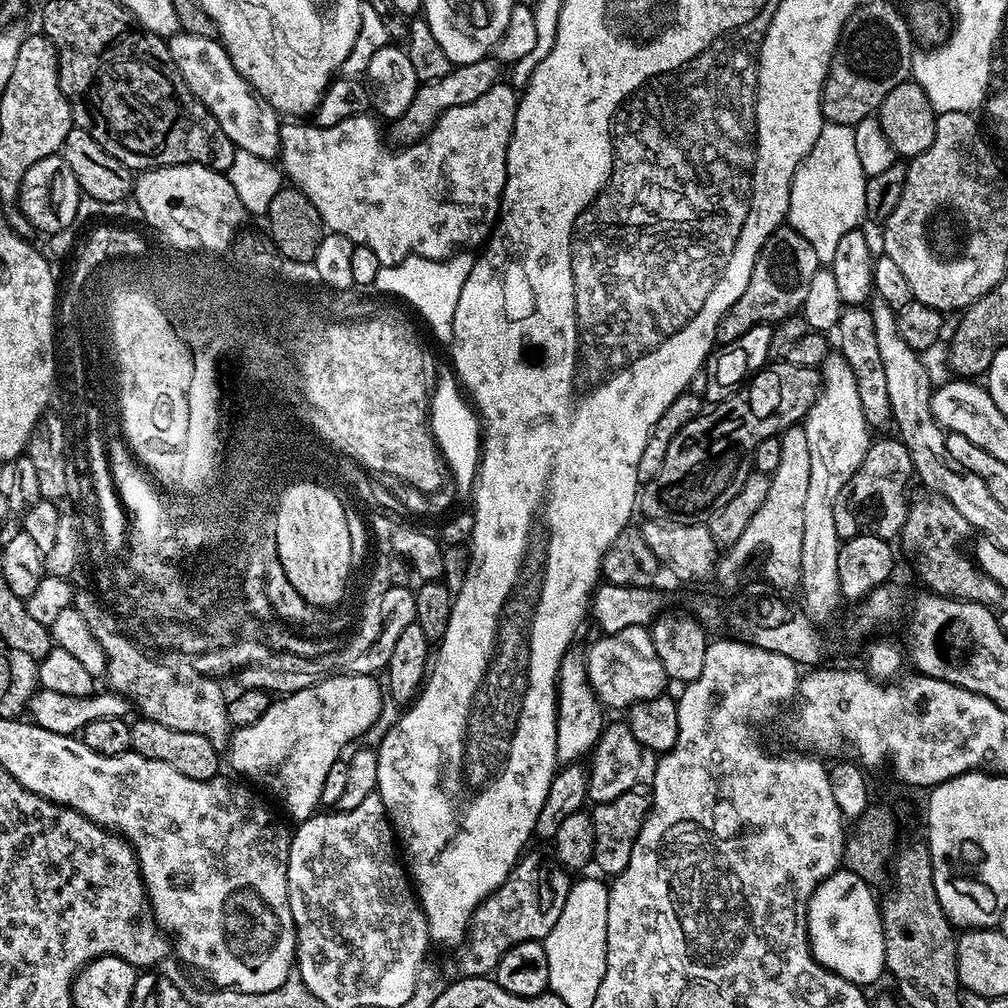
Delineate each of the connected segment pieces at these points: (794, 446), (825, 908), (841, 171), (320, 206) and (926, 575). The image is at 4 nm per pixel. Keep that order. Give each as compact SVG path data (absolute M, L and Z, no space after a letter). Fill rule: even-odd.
M793 426L780 433L782 450L778 467L770 473L770 491L758 509L758 514L750 518L750 526L742 530L742 538L727 549L728 556L718 560L718 576L732 580L744 568L751 556L761 552L764 555L764 576L781 593L799 589L802 570L802 517L806 493L810 487L810 442L806 442L803 426Z
M837 870L831 872L831 874L823 880L818 887L814 890L814 894L808 900L808 945L812 951L812 957L818 961L826 970L830 970L834 974L838 974L842 978L846 978L852 984L858 984L861 986L869 986L880 975L885 975L886 969L884 966L884 923L880 917L880 904L878 903L878 896L874 893L873 885L868 884L864 879L858 874L849 872L847 870Z
M825 122L822 134L818 134L818 142L814 142L814 150L806 154L794 174L786 217L787 227L810 242L821 265L831 265L842 234L850 234L850 230L860 228L865 223L867 181L854 146L853 125Z
M497 82L486 94L468 102L465 105L456 105L447 109L436 118L432 127L425 132L419 140L412 144L405 144L400 147L387 148L385 137L380 137L380 128L375 124L377 121L371 115L352 116L346 118L336 126L326 126L320 128L313 122L284 122L279 125L280 130L280 154L279 163L282 165L282 172L285 177L295 187L300 189L310 202L314 202L314 210L318 210L320 221L323 222L328 232L337 232L350 238L355 245L369 247L374 250L375 257L378 258L380 267L394 266L402 262L407 256L421 256L431 260L447 260L450 256L455 256L461 250L476 250L481 247L491 236L493 228L496 226L496 218L500 214L500 199L506 186L506 154L510 146L510 138L514 130L514 118L516 117L516 106L518 103L517 89L511 83Z
M925 491L911 501L906 514L906 522L898 534L898 540L904 543L906 551L912 555L916 563L916 572L920 580L925 584L929 593L937 596L953 596L956 600L969 600L975 604L986 604L996 606L1003 596L1006 596L1005 589L994 582L981 568L976 567L975 559L968 556L960 547L968 535L973 535L973 528L968 525L966 518L946 502L936 492Z

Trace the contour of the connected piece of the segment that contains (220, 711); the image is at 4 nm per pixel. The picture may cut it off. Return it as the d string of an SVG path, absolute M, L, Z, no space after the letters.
M152 667L144 676L144 686L140 686L146 688L146 694L142 694L142 690L128 690L132 694L131 703L142 704L139 715L145 720L162 722L162 726L170 726L170 730L187 730L190 734L202 734L202 738L210 738L215 748L227 749L230 743L230 725L226 692L218 692L215 684L209 684L199 678L193 678L190 684L176 685L169 679L170 675L164 672L163 667Z

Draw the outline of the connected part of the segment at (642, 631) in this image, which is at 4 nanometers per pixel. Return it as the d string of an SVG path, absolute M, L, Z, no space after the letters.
M645 625L626 626L626 630L604 634L599 638L601 640L594 641L588 648L586 667L596 698L605 709L627 710L643 700L665 695L667 688L664 687L669 687L670 681L666 670L662 670L658 650L654 650L652 633Z

